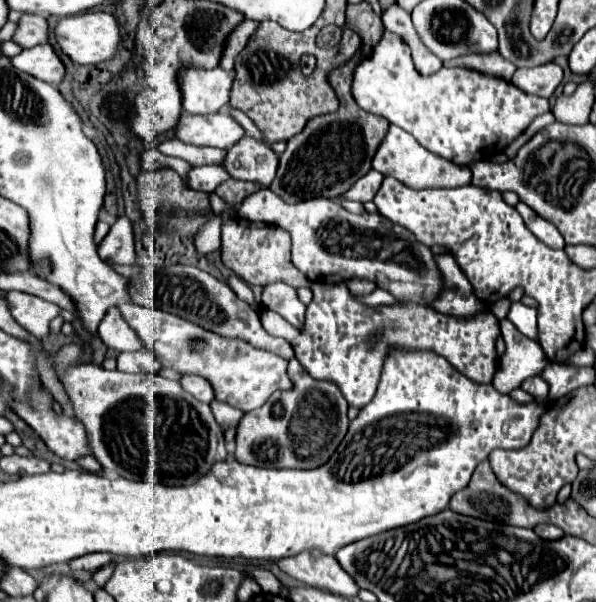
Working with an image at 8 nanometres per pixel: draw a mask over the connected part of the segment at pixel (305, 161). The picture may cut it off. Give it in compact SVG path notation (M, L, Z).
M359 52L345 66L329 74L329 82L333 84L341 102L339 110L333 114L315 116L313 120L307 122L303 132L299 132L287 142L287 150L279 158L277 176L271 182L271 190L285 202L295 204L295 202L303 202L303 200L319 198L319 196L337 200L361 176L365 176L371 170L371 160L375 156L375 150L387 136L389 122L381 116L373 116L361 110L355 104L355 98L351 96L353 70L363 60L365 60L365 52Z

